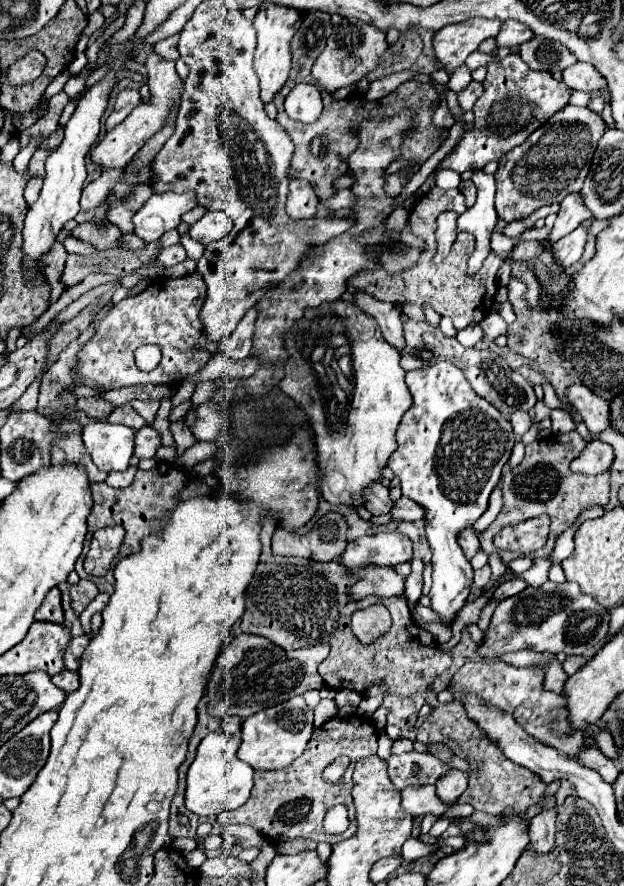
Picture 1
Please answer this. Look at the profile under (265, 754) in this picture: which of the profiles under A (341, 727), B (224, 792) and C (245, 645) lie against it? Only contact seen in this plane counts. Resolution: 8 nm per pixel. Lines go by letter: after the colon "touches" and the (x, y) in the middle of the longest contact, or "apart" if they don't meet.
A: touches (292, 762)
B: touches (240, 758)
C: touches (272, 706)

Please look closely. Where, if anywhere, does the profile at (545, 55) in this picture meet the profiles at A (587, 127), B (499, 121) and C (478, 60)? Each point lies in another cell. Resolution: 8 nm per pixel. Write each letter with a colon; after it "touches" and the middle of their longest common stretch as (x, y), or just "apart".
A: apart
B: touches (529, 67)
C: apart

